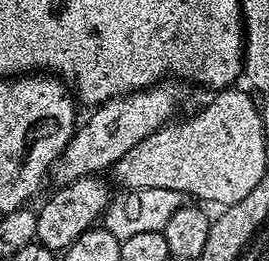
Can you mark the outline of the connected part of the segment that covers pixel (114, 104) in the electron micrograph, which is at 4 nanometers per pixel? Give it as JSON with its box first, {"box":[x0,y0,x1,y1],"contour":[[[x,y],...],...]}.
{"box":[49,79,179,186],"contour":[[[168,79],[157,85],[150,85],[148,89],[141,89],[138,93],[128,93],[126,97],[114,97],[104,101],[102,105],[92,108],[90,110],[91,118],[84,125],[82,122],[76,128],[65,151],[56,159],[49,174],[50,180],[52,182],[55,180],[56,186],[68,185],[82,177],[101,175],[110,170],[111,166],[117,163],[117,159],[121,159],[121,155],[125,155],[129,151],[129,147],[141,143],[141,139],[153,135],[176,116],[174,113],[175,108],[179,105],[179,89],[175,85],[178,84],[174,80]]]}

